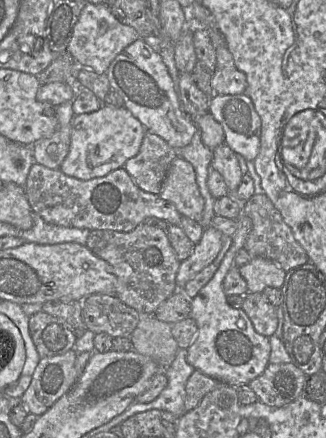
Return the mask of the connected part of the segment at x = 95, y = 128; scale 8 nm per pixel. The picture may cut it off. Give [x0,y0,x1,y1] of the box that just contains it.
[60,104,146,180]

